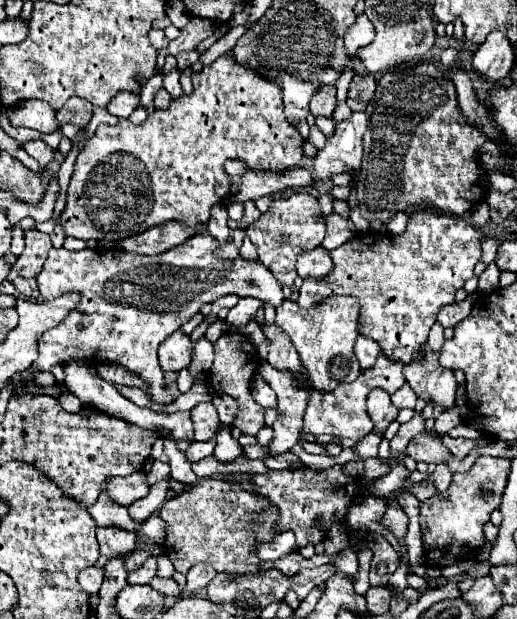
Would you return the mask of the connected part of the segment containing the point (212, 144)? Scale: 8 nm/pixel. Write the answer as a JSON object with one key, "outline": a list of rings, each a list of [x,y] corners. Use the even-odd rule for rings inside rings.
{"outline":[[[232,51],[218,57],[212,65],[206,65],[200,73],[192,73],[192,85],[194,91],[190,95],[172,99],[168,109],[156,109],[144,123],[134,125],[128,119],[118,119],[116,125],[102,123],[86,141],[76,157],[66,207],[56,221],[62,225],[66,237],[82,241],[122,241],[164,221],[200,225],[208,221],[214,203],[224,203],[230,197],[230,181],[224,173],[224,163],[228,159],[244,161],[250,169],[270,171],[286,171],[300,163],[304,157],[304,139],[286,121],[280,85],[274,85],[260,73],[238,65],[232,59]]]}

